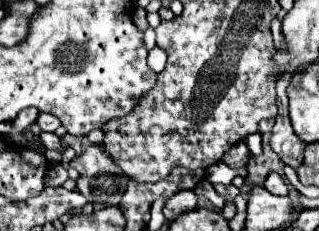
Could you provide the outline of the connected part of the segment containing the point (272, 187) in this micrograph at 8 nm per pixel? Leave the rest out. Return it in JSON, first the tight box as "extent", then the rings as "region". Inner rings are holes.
{"extent":[265,173,287,195],"region":[[[271,173],[267,179],[265,179],[265,187],[269,193],[275,193],[275,195],[287,195],[287,185],[285,181],[281,179],[279,173]]]}

